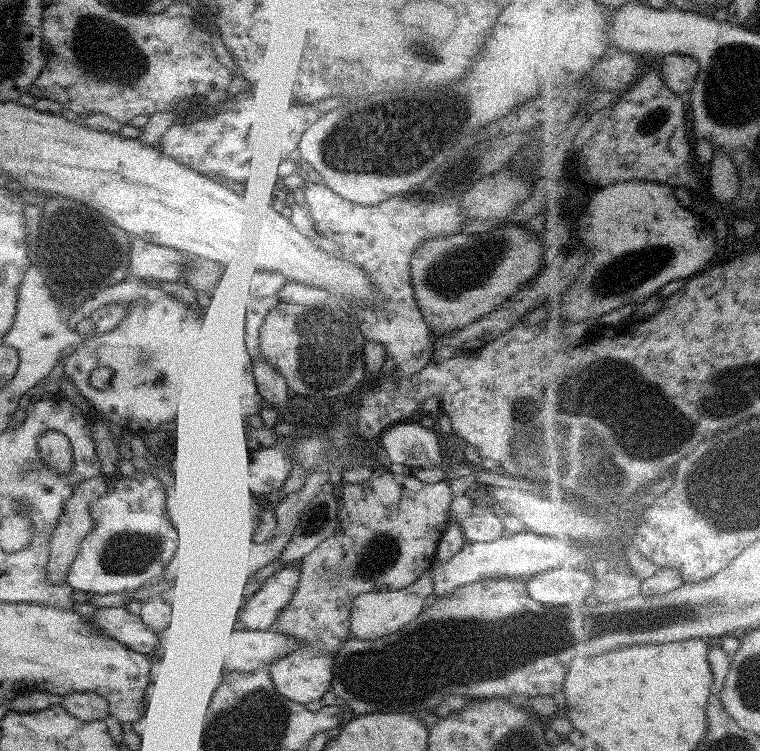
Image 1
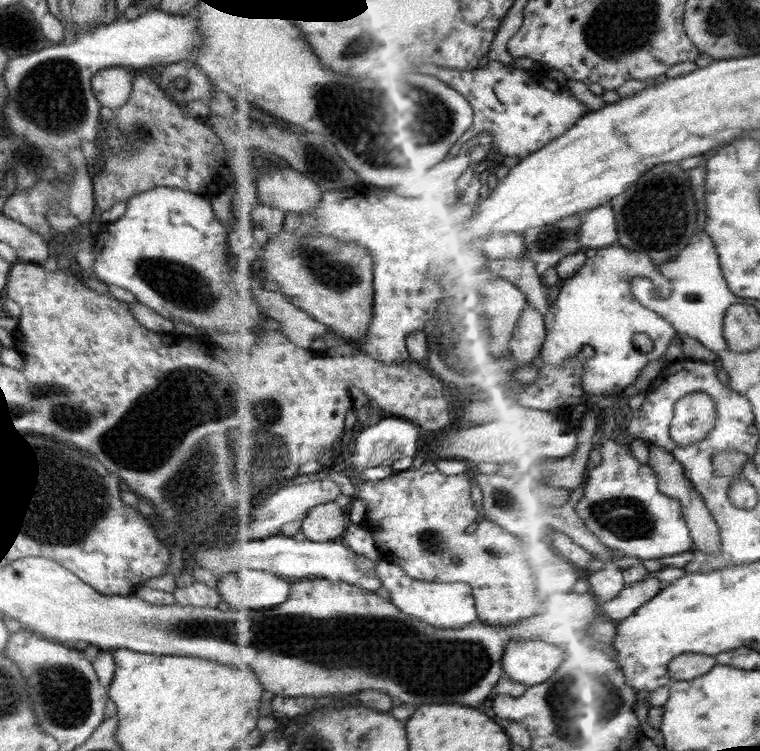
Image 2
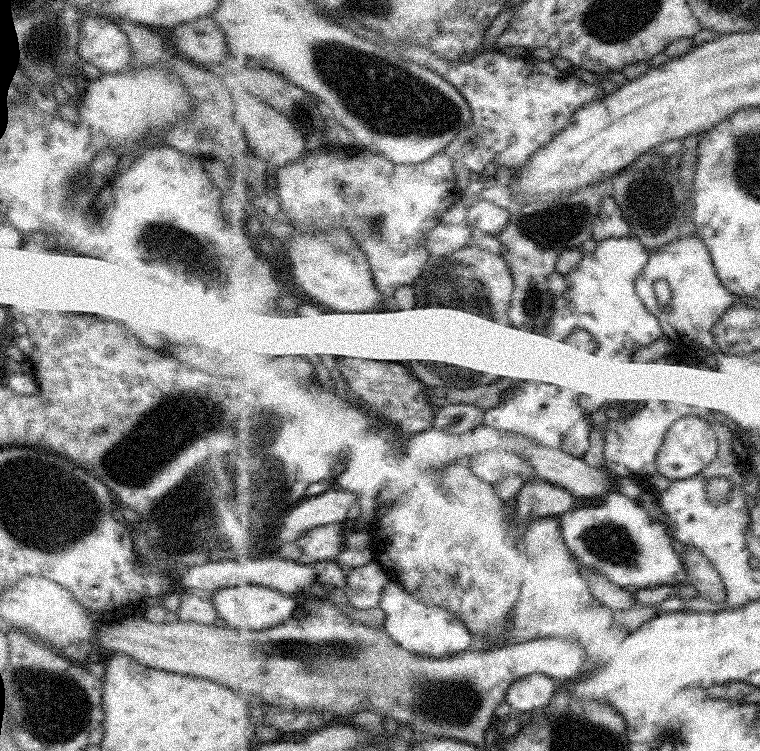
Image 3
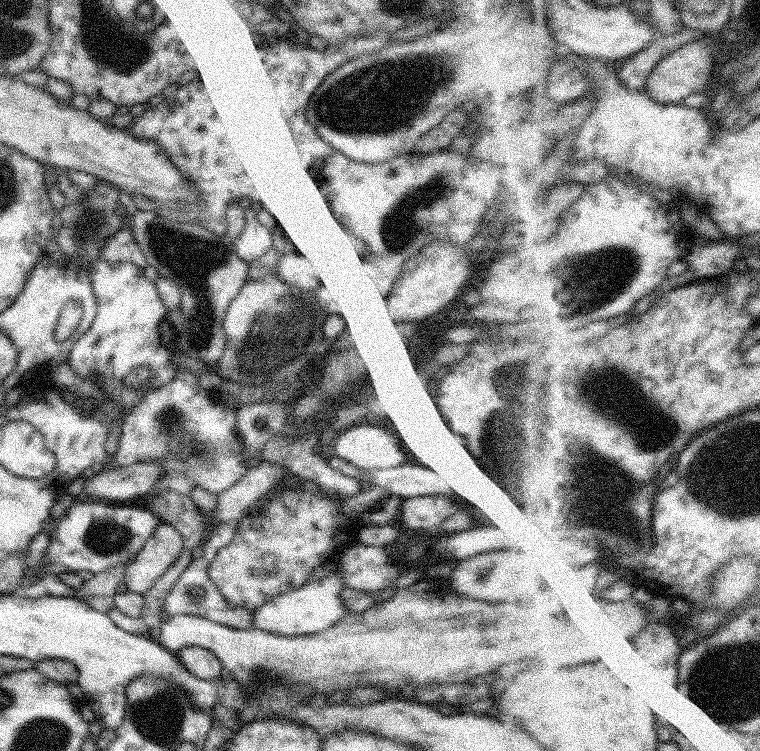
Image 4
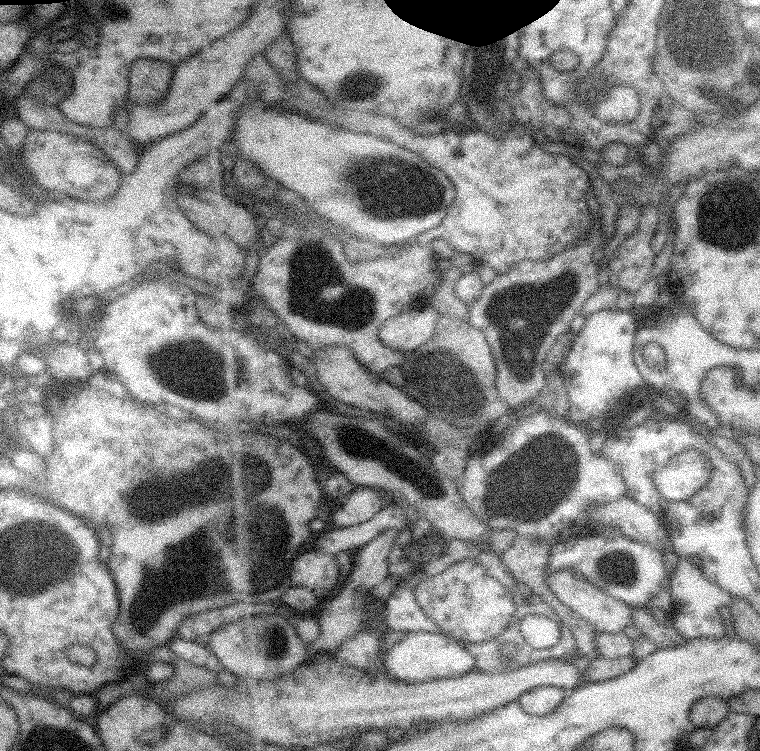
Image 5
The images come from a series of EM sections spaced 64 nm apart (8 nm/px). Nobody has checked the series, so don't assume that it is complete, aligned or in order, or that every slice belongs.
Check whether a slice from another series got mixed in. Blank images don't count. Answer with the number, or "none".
none

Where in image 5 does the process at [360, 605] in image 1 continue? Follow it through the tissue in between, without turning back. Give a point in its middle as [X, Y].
[422, 656]

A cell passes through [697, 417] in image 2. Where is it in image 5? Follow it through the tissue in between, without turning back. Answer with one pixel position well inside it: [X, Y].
[688, 475]

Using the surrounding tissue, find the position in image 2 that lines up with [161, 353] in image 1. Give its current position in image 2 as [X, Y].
[587, 321]

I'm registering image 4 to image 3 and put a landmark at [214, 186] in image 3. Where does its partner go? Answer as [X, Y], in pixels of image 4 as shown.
[562, 209]

